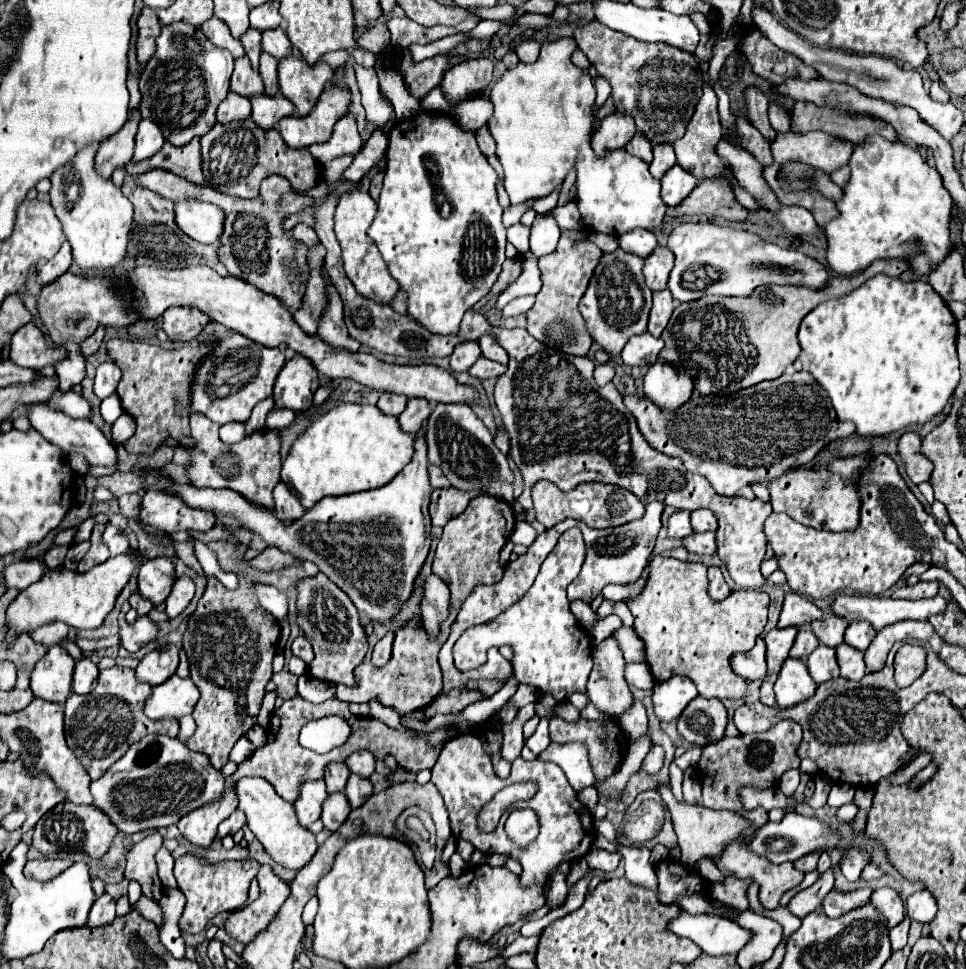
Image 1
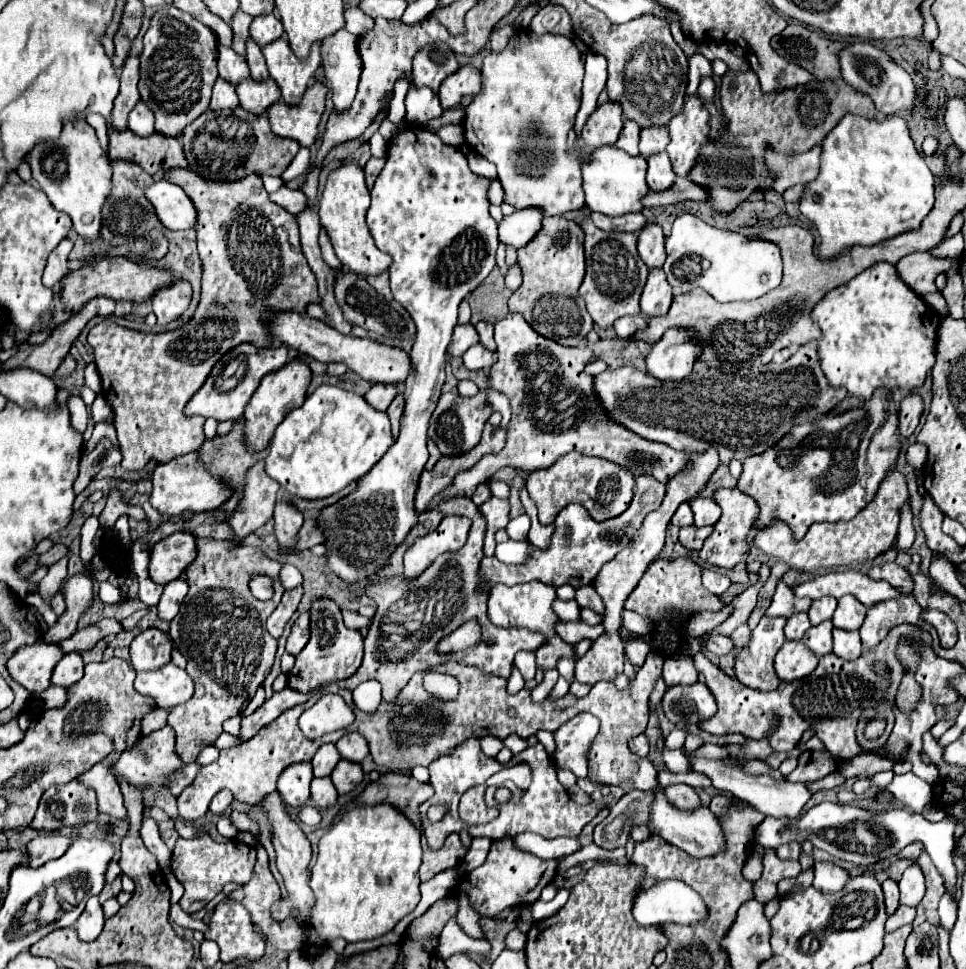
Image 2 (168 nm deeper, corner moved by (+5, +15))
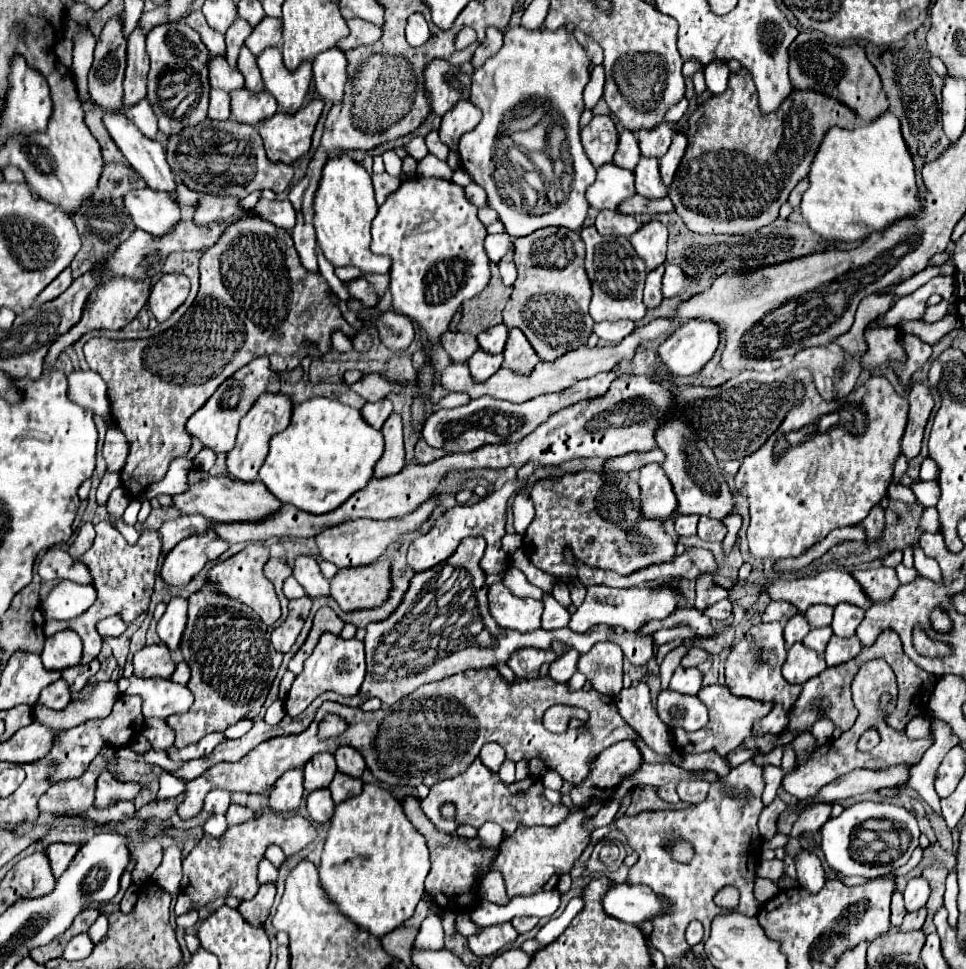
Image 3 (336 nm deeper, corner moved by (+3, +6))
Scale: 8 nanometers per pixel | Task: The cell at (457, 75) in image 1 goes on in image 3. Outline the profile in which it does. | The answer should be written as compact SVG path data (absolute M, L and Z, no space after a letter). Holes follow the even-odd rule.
M472 100L458 102L454 110L448 110L442 116L442 126L440 126L440 138L446 146L454 148L458 144L458 138L464 132L474 130L474 126L480 122L480 110L472 104Z

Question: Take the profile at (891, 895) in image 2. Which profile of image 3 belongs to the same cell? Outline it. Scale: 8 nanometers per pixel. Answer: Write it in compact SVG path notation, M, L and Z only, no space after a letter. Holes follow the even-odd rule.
M894 892L894 896L892 896L892 918L890 918L892 926L900 926L904 916L906 916L906 908L904 908L902 894L900 892Z

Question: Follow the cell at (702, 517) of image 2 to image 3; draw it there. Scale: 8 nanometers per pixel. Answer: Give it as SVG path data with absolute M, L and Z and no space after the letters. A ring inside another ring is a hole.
M700 516L698 536L706 542L722 542L726 536L726 526L720 520L712 520L708 516Z

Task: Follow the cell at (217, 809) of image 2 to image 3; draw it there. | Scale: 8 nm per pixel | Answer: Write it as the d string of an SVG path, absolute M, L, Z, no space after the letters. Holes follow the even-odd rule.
M212 790L204 800L204 810L212 814L226 814L230 806L230 792L227 790Z

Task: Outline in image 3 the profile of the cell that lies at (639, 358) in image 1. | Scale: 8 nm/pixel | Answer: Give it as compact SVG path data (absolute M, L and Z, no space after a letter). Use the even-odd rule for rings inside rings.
M620 320L620 322L598 322L594 326L594 334L598 334L598 338L606 340L606 342L622 342L628 334L634 332L634 322L632 320Z

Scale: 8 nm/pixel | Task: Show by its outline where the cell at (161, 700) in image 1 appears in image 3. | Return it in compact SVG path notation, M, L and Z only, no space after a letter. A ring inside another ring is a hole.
M120 678L118 680L122 694L142 696L142 714L144 718L166 720L172 714L184 714L194 704L194 694L182 684L162 678Z

